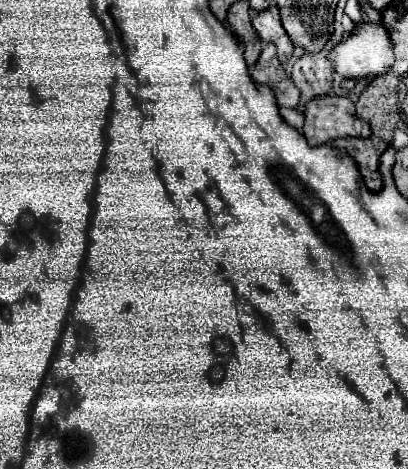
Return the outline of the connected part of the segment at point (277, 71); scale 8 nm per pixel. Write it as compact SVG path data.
M268 43L262 49L260 59L252 71L252 79L256 85L268 85L274 91L278 103L284 99L284 107L296 107L300 93L292 79L288 77L288 73L284 71L284 67L280 65L280 61L276 59L274 51L276 47L272 43Z

